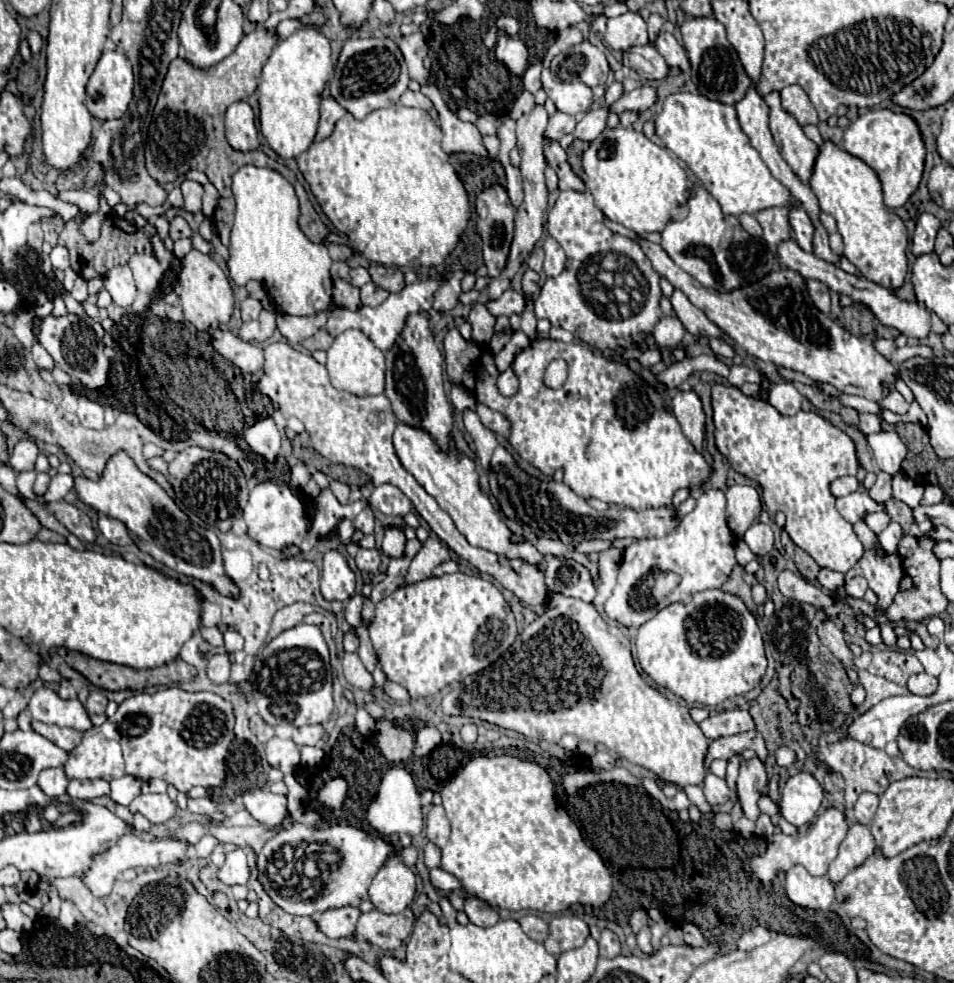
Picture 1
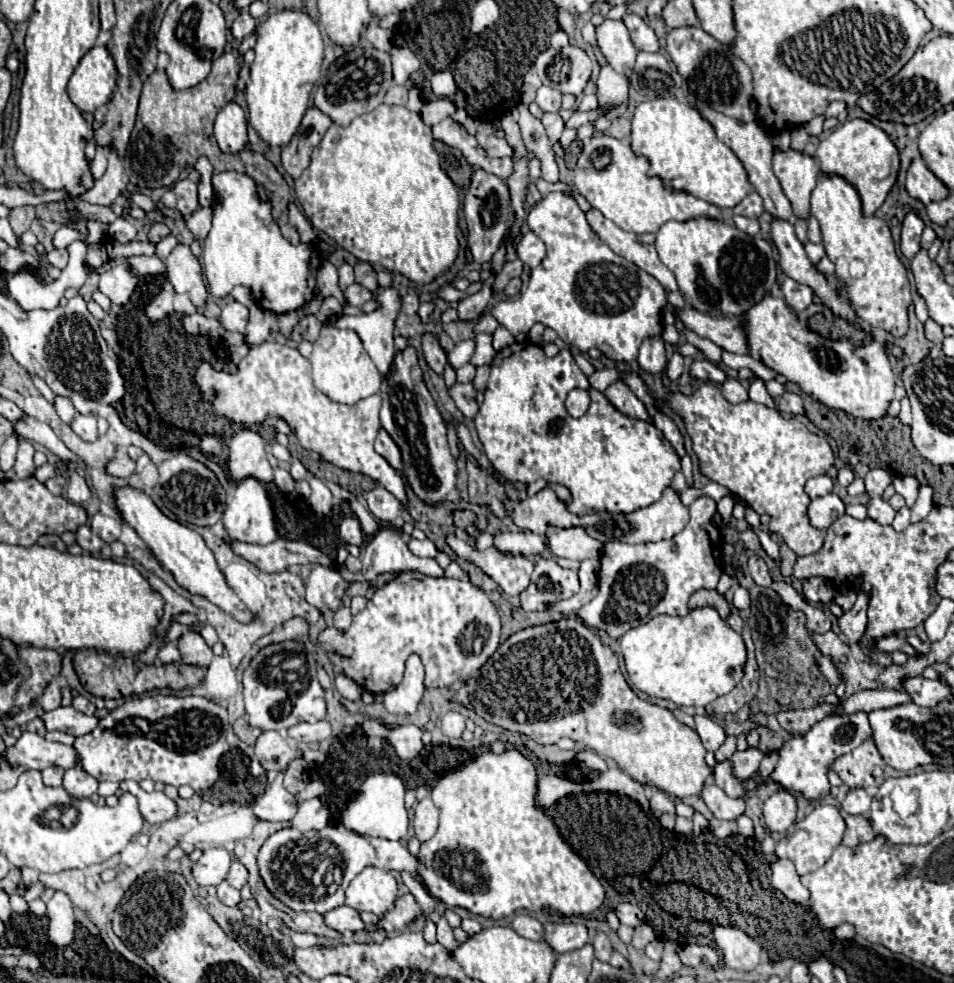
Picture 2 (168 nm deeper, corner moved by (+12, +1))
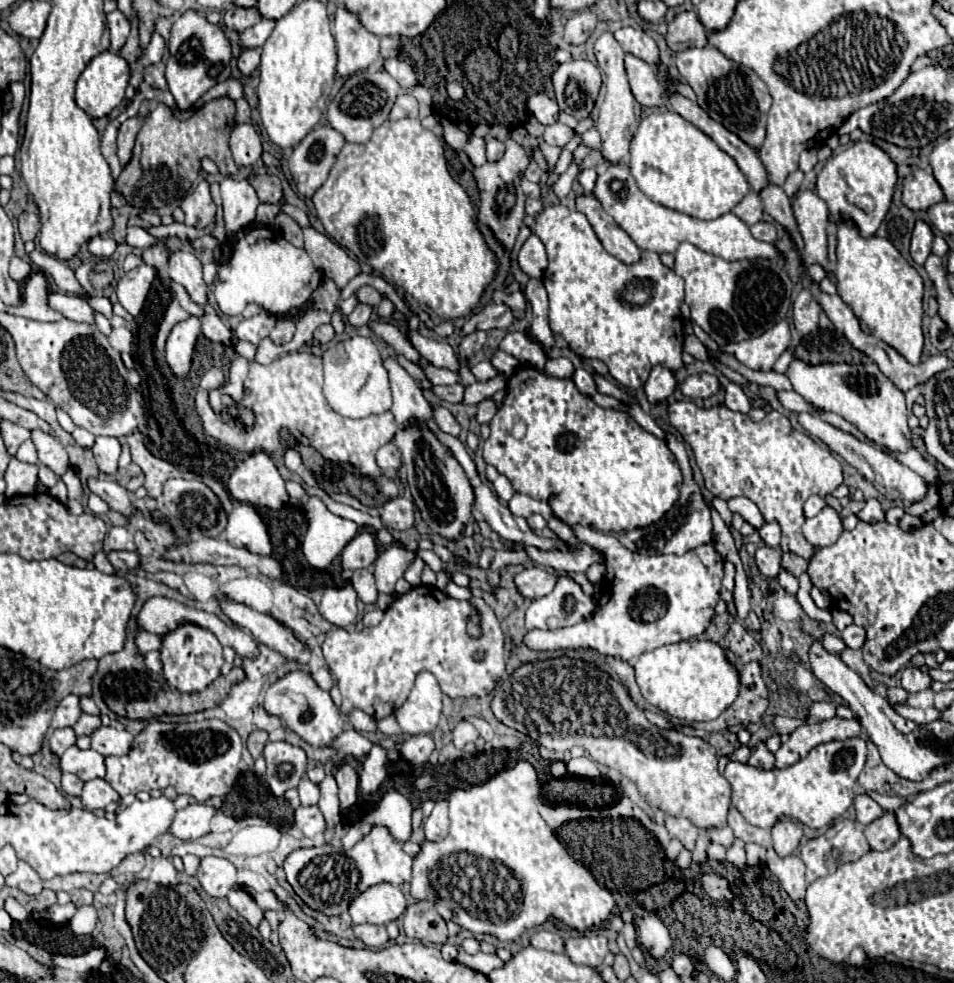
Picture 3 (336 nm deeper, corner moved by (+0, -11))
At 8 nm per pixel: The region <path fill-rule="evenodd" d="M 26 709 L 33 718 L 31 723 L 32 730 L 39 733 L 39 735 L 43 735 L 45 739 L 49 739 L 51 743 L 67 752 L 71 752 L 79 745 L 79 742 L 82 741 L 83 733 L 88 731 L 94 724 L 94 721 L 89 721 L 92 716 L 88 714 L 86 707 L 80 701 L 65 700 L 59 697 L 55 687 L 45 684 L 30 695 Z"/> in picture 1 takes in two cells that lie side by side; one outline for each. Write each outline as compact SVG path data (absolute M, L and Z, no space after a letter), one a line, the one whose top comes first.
M45 684L30 695L26 709L33 720L45 724L70 727L84 732L94 724L94 721L89 721L92 716L80 701L65 700L59 697L55 687Z
M36 720L32 721L31 728L33 731L36 731L36 733L43 735L45 739L49 739L51 743L67 752L71 752L71 750L79 745L84 733L84 731L70 727L59 727L57 725L41 723L41 721Z

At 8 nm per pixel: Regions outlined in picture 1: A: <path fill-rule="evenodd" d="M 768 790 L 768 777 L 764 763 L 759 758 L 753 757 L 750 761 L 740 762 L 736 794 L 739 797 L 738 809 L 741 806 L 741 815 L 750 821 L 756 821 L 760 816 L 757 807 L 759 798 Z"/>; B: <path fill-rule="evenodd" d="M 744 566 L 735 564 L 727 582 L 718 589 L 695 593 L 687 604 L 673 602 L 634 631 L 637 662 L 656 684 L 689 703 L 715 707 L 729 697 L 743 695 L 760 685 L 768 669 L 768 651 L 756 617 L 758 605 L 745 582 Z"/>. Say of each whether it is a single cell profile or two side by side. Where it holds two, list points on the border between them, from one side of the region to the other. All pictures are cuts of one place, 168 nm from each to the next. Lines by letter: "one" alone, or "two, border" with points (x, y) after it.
A: one
B: two, border (719, 588), (736, 594), (755, 616)

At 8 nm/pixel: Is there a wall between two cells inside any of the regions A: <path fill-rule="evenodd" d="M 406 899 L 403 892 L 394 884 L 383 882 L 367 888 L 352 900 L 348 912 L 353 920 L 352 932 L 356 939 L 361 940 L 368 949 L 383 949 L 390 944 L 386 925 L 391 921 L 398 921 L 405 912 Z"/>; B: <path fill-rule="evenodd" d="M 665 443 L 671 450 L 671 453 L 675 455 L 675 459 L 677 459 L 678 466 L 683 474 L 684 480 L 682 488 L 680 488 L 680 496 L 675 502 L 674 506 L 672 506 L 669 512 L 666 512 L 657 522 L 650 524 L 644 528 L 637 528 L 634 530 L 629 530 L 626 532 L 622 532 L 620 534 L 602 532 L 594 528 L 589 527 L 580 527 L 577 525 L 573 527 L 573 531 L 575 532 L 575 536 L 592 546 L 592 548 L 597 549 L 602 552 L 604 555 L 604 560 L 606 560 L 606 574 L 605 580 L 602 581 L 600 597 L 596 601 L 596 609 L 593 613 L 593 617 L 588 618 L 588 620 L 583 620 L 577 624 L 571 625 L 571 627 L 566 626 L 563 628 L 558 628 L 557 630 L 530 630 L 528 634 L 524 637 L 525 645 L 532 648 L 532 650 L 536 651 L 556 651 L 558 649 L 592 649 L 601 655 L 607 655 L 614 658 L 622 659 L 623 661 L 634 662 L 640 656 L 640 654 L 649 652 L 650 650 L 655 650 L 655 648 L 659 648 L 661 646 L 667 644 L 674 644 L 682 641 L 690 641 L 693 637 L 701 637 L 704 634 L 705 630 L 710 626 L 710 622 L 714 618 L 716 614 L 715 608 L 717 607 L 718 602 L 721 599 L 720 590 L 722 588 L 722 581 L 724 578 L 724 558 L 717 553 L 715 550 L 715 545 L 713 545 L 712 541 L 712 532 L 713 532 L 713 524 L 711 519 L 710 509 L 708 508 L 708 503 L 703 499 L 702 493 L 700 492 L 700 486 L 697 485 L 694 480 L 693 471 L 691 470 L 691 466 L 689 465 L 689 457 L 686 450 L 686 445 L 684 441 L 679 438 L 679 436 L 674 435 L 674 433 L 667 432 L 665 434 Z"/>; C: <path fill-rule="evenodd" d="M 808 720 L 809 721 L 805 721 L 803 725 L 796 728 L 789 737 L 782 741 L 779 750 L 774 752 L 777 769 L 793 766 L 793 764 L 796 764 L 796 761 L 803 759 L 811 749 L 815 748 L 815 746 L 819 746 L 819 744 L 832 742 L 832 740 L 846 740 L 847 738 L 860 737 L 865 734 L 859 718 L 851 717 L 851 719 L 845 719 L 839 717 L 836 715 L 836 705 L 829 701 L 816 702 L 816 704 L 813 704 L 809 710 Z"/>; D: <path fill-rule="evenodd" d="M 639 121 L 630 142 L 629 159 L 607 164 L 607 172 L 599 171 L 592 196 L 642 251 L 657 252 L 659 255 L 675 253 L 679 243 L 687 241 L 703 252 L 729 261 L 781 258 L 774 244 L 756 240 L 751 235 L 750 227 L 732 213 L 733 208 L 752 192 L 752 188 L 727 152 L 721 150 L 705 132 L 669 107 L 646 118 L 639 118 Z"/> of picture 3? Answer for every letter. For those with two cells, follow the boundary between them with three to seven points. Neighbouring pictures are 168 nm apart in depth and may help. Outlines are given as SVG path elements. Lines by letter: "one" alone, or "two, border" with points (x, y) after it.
A: two, border (354, 924), (365, 922), (385, 925)
B: two, border (617, 534), (617, 539), (625, 547), (643, 554), (682, 554), (701, 543), (711, 541)
C: two, border (836, 715), (824, 720), (809, 721)
D: two, border (626, 161), (636, 185), (657, 203), (701, 219), (714, 219), (731, 212)

